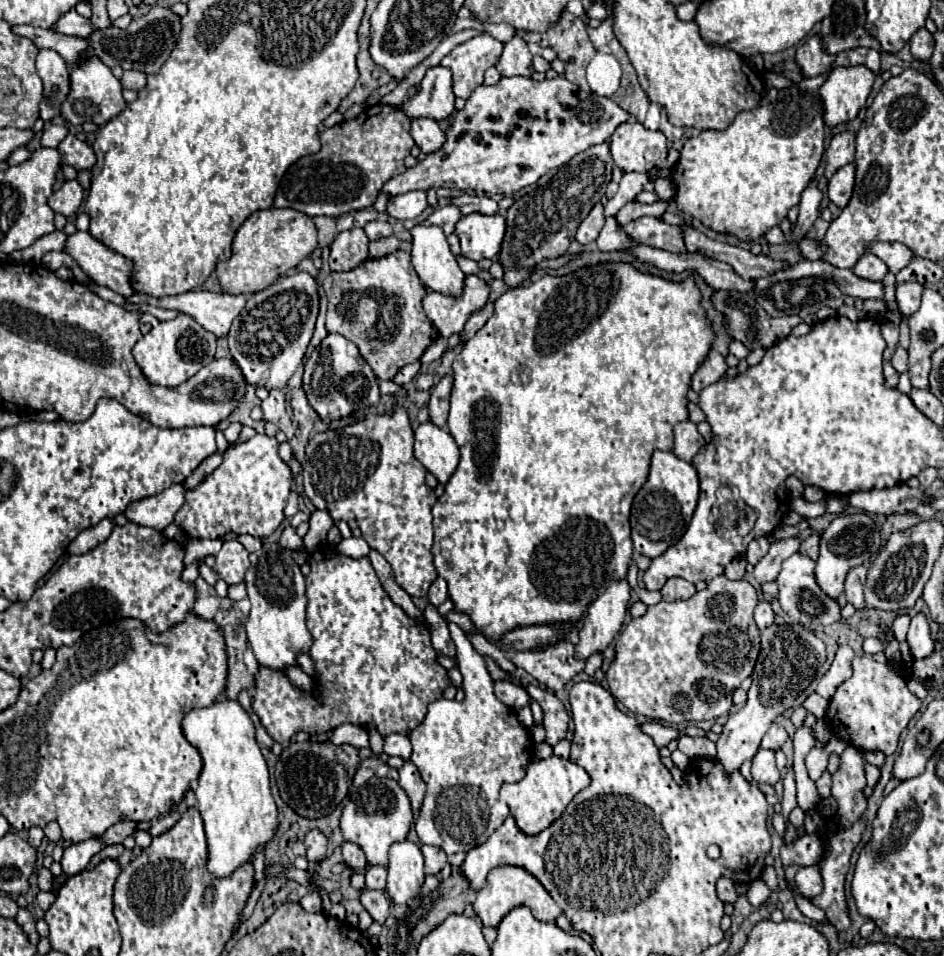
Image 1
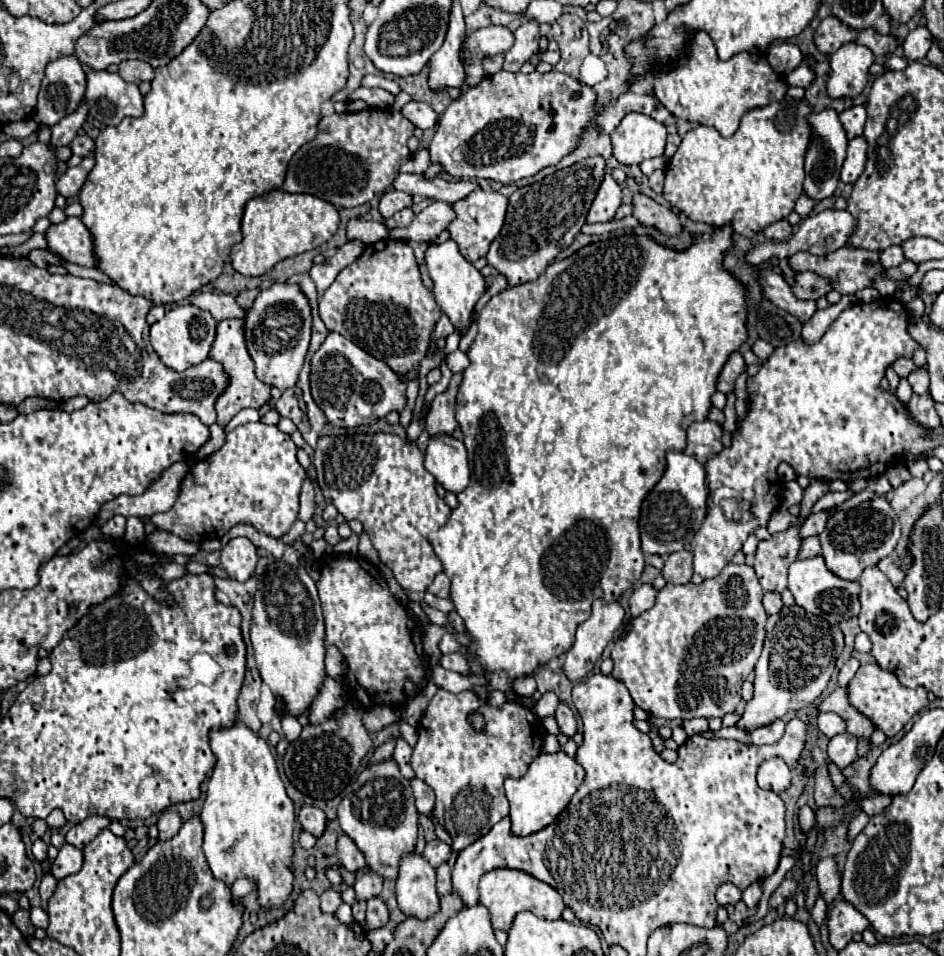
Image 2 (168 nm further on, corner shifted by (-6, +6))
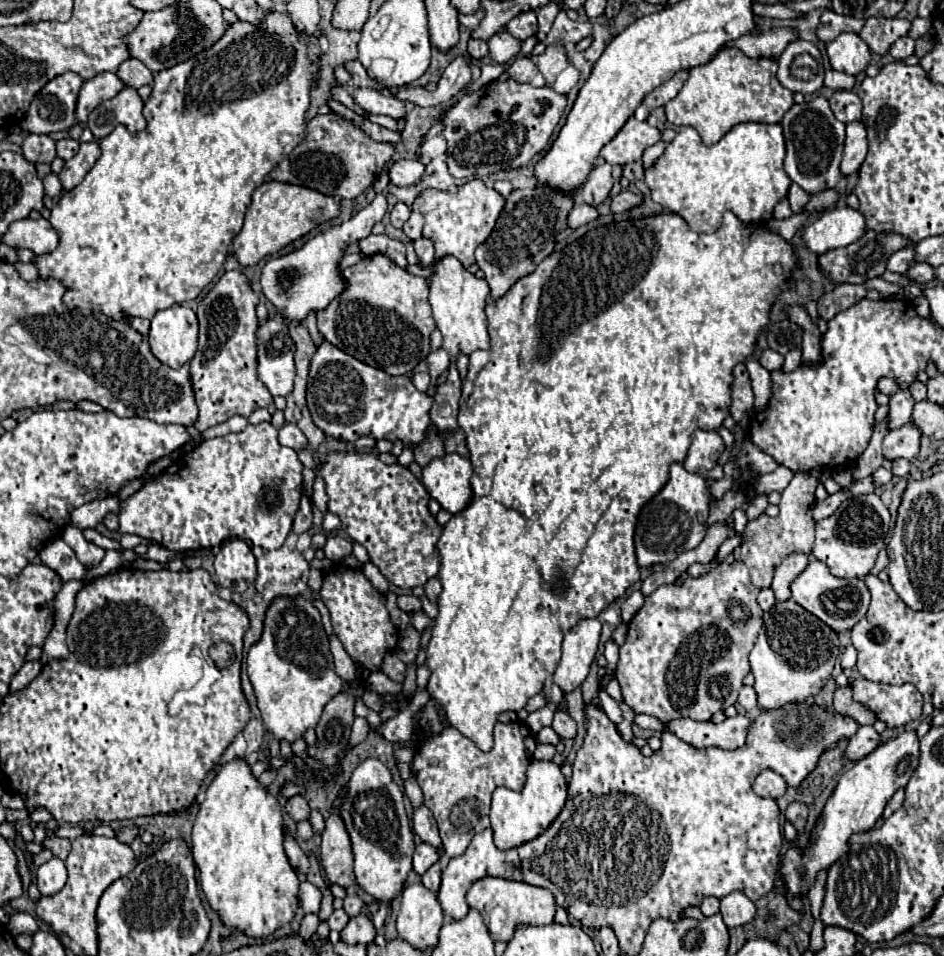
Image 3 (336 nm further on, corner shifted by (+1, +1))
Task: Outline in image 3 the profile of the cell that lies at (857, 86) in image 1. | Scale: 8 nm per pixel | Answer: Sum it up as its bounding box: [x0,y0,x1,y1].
[826,33,870,75]

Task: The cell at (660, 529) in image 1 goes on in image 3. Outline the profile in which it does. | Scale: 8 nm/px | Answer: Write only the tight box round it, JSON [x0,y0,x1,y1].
[636,463,710,567]

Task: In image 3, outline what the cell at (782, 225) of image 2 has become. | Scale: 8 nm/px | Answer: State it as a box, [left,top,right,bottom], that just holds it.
[766,97,844,239]

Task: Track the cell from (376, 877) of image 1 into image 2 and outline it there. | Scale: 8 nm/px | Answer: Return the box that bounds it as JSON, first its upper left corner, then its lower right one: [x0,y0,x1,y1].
[353,872,383,902]

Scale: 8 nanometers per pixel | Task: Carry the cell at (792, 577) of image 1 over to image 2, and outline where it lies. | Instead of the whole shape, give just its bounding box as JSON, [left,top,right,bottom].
[789,556,859,624]

